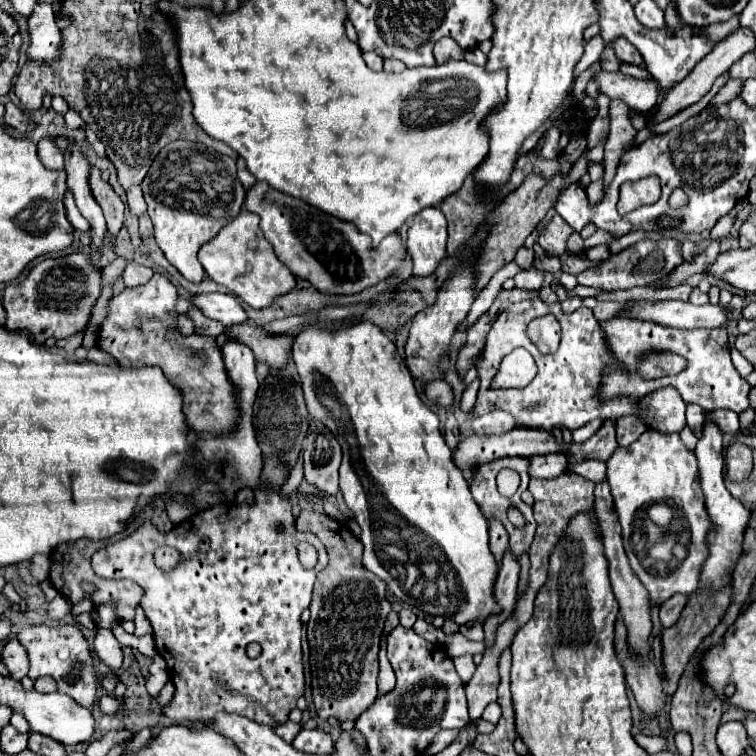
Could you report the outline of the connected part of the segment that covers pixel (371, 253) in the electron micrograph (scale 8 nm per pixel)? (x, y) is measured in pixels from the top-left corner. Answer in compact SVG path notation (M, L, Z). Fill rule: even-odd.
M256 181L256 185L252 185L246 191L246 209L260 217L260 231L272 243L276 257L296 277L308 279L322 293L358 293L366 287L372 287L372 285L388 279L404 263L406 249L404 249L400 233L390 233L388 237L382 239L382 243L378 247L372 247L372 239L366 233L358 231L354 223L334 219L334 215L324 213L324 211L304 203L302 199L294 199L292 195L286 195L286 193L270 187L266 181Z

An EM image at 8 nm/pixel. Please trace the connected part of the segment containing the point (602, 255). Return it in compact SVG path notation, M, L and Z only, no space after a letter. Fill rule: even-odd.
M596 245L596 247L586 249L586 259L590 259L590 261L604 261L608 255L610 253L608 253L606 245Z

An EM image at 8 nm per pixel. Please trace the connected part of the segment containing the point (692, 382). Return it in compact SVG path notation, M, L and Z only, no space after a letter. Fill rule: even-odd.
M618 318L599 322L599 326L606 339L606 349L616 359L616 365L610 365L602 371L602 379L598 387L600 401L610 401L616 397L642 397L658 387L672 385L680 391L686 403L696 403L704 411L732 409L736 413L742 413L748 409L750 385L746 379L738 375L738 371L732 365L726 329L718 327L718 329L684 331L684 329L662 327L651 321ZM664 351L682 355L686 359L686 369L682 369L678 375L672 377L660 377L660 379L642 377L638 371L638 363L648 353L664 353Z

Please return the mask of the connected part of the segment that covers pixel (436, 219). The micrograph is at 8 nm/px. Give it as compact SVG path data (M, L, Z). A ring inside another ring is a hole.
M422 209L408 229L408 253L414 261L414 275L426 277L434 273L446 257L446 217L440 209Z

